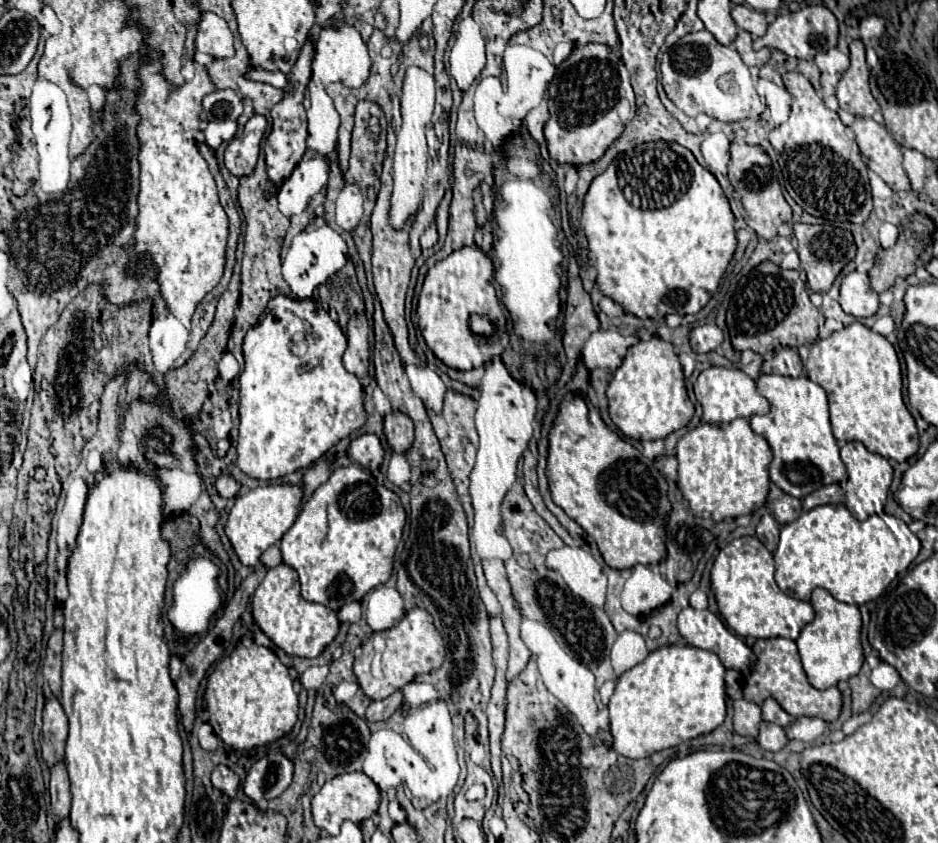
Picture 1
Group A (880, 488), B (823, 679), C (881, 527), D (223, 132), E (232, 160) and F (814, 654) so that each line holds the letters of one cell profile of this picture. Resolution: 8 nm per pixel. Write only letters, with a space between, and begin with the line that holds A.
A
B F
C
D
E

